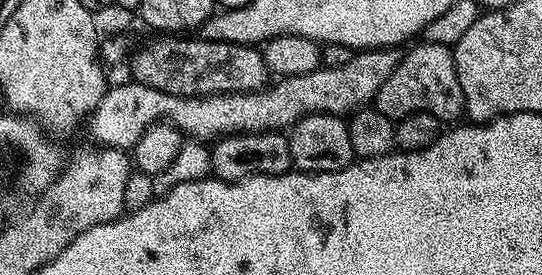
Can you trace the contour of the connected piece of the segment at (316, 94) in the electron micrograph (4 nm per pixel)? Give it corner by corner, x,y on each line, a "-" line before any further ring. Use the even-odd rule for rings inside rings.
396,48
365,50
353,53
349,62
333,70
321,68
306,72
306,76
281,78
262,90
245,94
209,94
206,98
179,98
141,82
125,80
121,86
113,85
105,90
102,100
87,119
86,127
96,141
93,143
125,152
138,144
146,128
165,120
192,140
215,140
225,134
253,134
263,130
283,131
311,114
348,116
367,107
375,99
378,88
394,76
394,68
398,68
401,57
401,51

